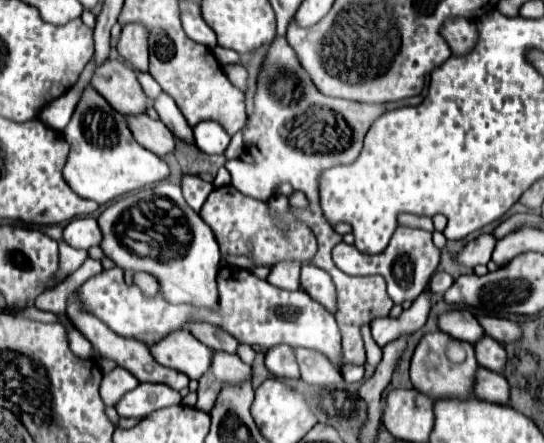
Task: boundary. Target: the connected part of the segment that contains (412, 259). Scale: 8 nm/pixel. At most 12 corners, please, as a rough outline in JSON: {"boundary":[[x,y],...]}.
{"boundary":[[397,227],[383,253],[341,241],[347,275],[381,275],[393,303],[415,301],[437,271],[431,233]]}

